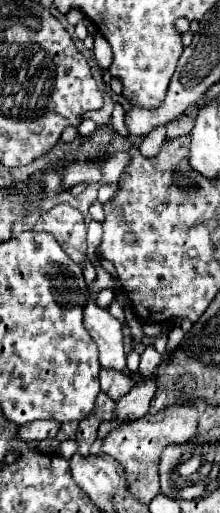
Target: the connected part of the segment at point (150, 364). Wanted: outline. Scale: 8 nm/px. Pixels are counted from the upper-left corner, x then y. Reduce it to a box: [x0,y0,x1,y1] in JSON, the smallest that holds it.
[140,345,162,377]

